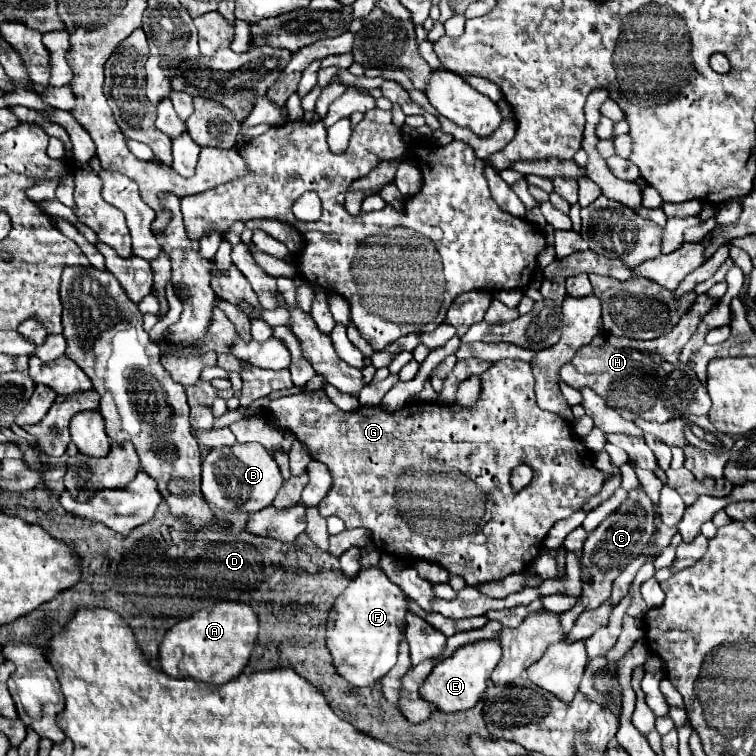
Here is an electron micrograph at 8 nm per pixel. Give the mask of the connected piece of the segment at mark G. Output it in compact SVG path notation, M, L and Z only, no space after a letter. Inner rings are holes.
M502 359L502 361L496 361L496 363L492 363L492 367L490 367L488 371L482 373L482 399L480 399L478 405L474 405L472 409L464 409L464 407L460 407L460 405L450 405L450 407L446 407L446 405L440 405L440 403L416 401L416 403L404 405L402 409L398 409L398 411L394 411L394 413L392 413L392 411L384 411L382 407L360 407L360 409L356 409L356 411L346 413L346 411L338 409L338 407L328 399L328 395L326 395L324 391L318 391L318 393L298 393L298 395L290 395L290 397L280 397L280 399L274 399L274 401L268 405L268 409L270 409L272 421L274 421L280 429L290 429L290 431L296 435L298 441L304 441L304 445L308 447L312 459L318 459L320 463L324 463L324 465L330 469L330 475L332 475L334 483L332 483L330 493L328 493L328 495L320 501L320 505L318 505L322 517L336 515L336 517L340 517L340 519L346 523L348 529L352 529L352 527L366 527L366 529L370 529L372 541L374 541L374 545L376 545L380 551L390 553L390 555L396 555L396 557L402 557L402 559L412 559L412 557L414 557L414 559L424 559L424 561L436 563L436 565L444 567L450 575L460 575L460 577L464 577L464 581L466 581L468 585L474 585L474 587L484 585L484 583L490 583L490 581L500 581L500 579L504 579L504 577L510 575L510 573L520 573L520 571L528 569L528 567L536 561L536 557L540 555L542 539L546 537L546 533L550 531L550 527L552 527L558 519L566 519L566 517L570 517L574 511L582 509L584 503L586 503L590 497L594 497L594 495L602 489L602 483L604 483L604 479L606 479L606 475L594 467L594 453L592 453L586 445L582 445L582 439L580 439L580 437L576 437L576 435L572 433L568 421L562 419L562 417L558 417L558 415L554 415L554 413L542 411L542 409L536 405L532 365L530 365L530 363L524 363L524 361L516 361L516 359ZM430 465L442 465L444 469L456 469L456 473L460 473L460 475L472 479L472 481L478 485L476 489L482 489L482 491L488 493L488 503L490 503L490 507L492 507L492 515L490 515L488 523L482 523L482 525L488 527L488 541L474 541L474 537L470 537L470 539L434 539L434 537L426 537L426 535L422 535L422 533L418 533L418 531L412 531L412 527L410 527L408 521L400 515L400 509L398 509L398 481L400 481L400 477L404 477L408 471L412 473L414 469L416 469L416 471L418 471L418 469L428 469ZM518 465L530 465L530 467L534 469L534 477L532 477L532 483L528 483L524 489L514 491L512 485L510 485L510 473L512 473L512 467L518 467Z

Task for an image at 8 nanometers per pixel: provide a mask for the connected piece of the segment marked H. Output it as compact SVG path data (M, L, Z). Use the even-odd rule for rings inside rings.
M702 293L692 309L680 319L676 329L652 341L634 341L628 337L616 337L610 333L598 333L588 345L578 349L576 357L560 369L560 377L574 389L590 387L596 391L610 407L614 407L624 419L636 421L656 421L666 423L670 419L680 419L686 415L708 415L710 397L696 377L696 373L680 363L680 349L688 343L692 333L696 331L702 317L716 305L718 301L706 293Z

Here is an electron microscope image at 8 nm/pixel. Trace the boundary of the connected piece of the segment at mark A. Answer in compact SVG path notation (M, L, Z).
M220 599L168 629L160 643L160 669L178 679L190 675L212 685L232 681L232 677L238 677L250 661L258 627L260 619L252 603Z

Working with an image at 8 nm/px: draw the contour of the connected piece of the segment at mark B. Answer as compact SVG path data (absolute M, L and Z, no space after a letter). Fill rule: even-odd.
M236 443L232 447L212 449L202 461L202 495L208 505L222 511L260 511L272 505L282 483L284 477L272 453L256 443Z

